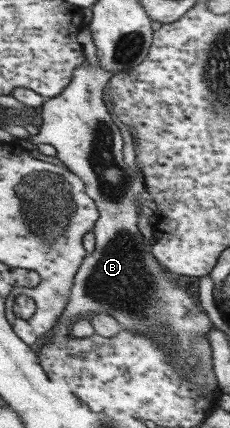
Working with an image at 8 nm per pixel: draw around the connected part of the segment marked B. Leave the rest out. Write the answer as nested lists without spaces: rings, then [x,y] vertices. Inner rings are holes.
[[[86,61],[75,70],[73,81],[65,91],[57,97],[49,98],[44,103],[41,108],[44,122],[39,127],[39,133],[31,136],[33,144],[48,143],[56,148],[55,156],[84,181],[86,193],[95,201],[100,212],[100,219],[94,228],[96,248],[85,258],[85,262],[79,268],[70,302],[61,316],[61,325],[71,328],[73,322],[85,317],[85,313],[112,315],[125,327],[125,330],[151,333],[155,341],[165,345],[167,353],[173,359],[171,363],[175,369],[184,369],[184,366],[186,369],[200,369],[201,359],[194,350],[194,344],[200,337],[208,337],[208,334],[214,330],[213,321],[211,317],[204,315],[205,312],[201,311],[201,307],[195,303],[191,293],[183,291],[177,285],[174,274],[157,261],[153,255],[151,243],[145,240],[139,227],[139,195],[146,192],[146,179],[143,176],[137,177],[137,173],[131,171],[129,165],[125,163],[125,153],[123,153],[125,141],[123,141],[121,129],[111,119],[111,113],[103,101],[105,87],[113,76],[113,72]],[[176,349],[180,349],[179,355],[175,353]]]

